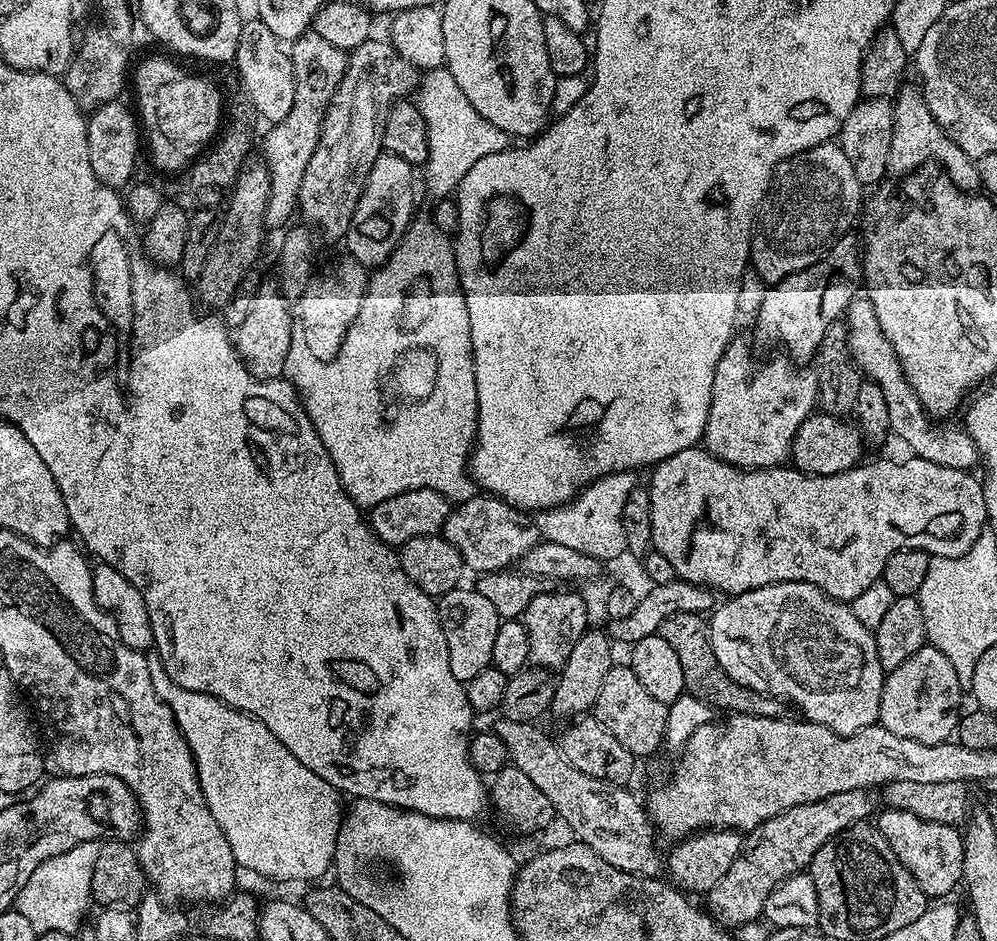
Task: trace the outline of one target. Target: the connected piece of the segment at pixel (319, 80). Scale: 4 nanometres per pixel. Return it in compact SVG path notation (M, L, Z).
M303 32L298 39L291 41L290 55L294 70L294 106L282 122L271 125L264 136L264 156L262 163L268 168L272 192L268 196L268 205L264 215L265 225L287 225L292 212L297 211L302 190L302 174L310 166L310 154L320 141L324 115L342 82L344 72L348 69L348 57L338 46L326 42L326 38L317 32Z

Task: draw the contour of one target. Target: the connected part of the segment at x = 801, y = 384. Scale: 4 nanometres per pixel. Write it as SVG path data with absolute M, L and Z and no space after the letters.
M732 339L718 358L702 444L719 460L741 470L779 468L791 457L796 431L817 407L817 377L796 376L797 365L784 354L755 368L751 346L740 339Z

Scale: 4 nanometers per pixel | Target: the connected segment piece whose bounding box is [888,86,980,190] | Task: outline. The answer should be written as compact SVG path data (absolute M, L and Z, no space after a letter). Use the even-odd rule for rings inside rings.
M901 87L892 100L892 113L894 114L894 130L888 170L893 177L896 175L897 178L903 178L909 172L915 172L917 168L929 162L935 162L937 165L944 164L943 171L959 188L972 190L979 185L980 175L976 172L974 161L948 137L947 132L934 118L934 114L930 114L930 106L926 106L924 93L919 87Z

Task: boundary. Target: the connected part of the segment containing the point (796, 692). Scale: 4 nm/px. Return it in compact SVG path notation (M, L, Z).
M782 582L781 584L767 584L761 588L755 588L749 592L743 592L741 596L733 596L723 601L725 604L715 609L711 613L710 619L707 621L708 640L712 643L712 653L718 662L718 666L722 666L722 670L734 682L738 682L744 688L749 688L755 692L763 692L765 696L789 700L792 704L797 704L801 708L803 719L813 723L826 726L828 729L834 730L840 736L853 736L864 728L873 727L880 714L880 700L882 694L882 686L886 672L881 668L878 652L876 650L876 642L873 631L858 621L851 610L851 607L843 601L834 600L819 588L815 588L812 584L804 582Z

